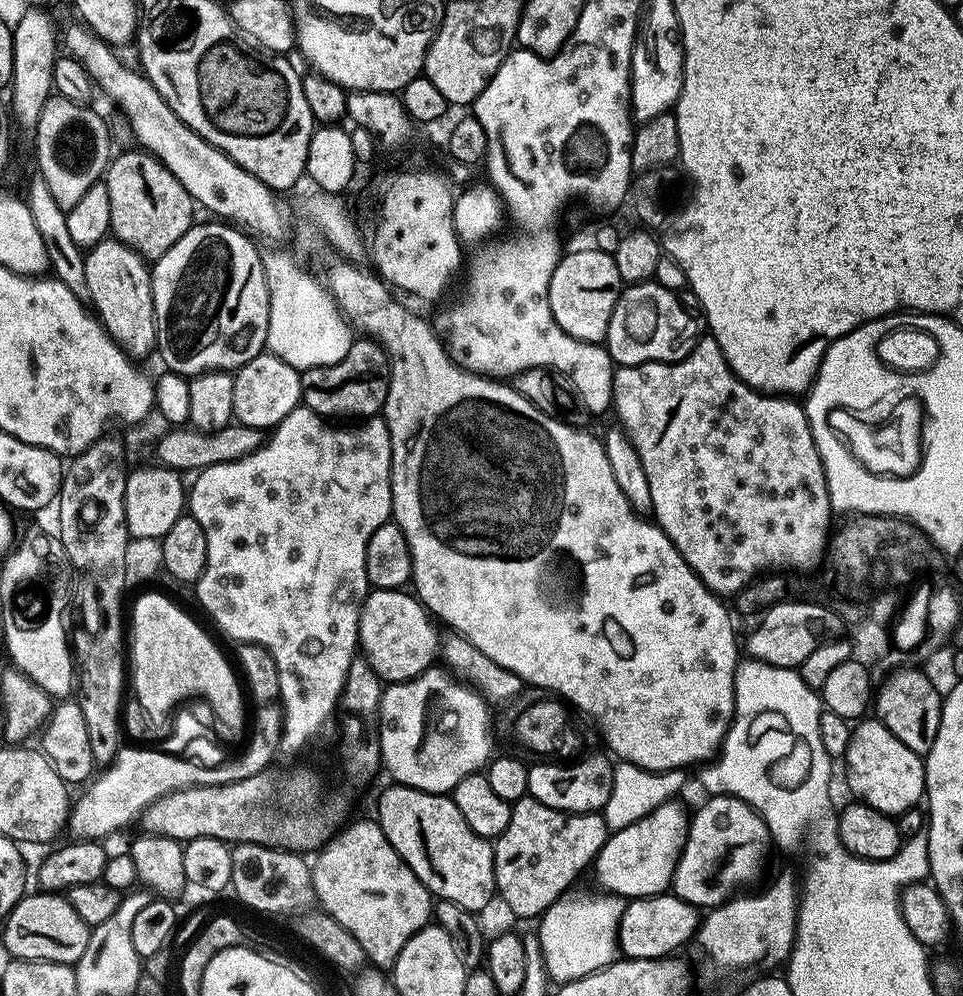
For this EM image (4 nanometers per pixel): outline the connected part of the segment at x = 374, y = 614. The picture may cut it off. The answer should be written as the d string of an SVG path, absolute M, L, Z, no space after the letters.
M372 588L360 606L359 647L362 649L363 659L368 660L381 681L388 684L413 680L437 663L442 639L436 633L435 626L437 627L428 609L411 591Z

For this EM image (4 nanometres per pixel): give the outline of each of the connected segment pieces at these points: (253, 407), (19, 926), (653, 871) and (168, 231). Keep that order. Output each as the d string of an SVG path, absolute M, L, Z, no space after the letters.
M268 350L261 352L241 368L235 369L232 381L234 382L232 415L239 423L251 428L271 430L282 423L286 414L301 407L300 372Z
M37 891L37 896L25 894L2 922L4 948L9 957L18 960L45 960L51 964L75 965L86 954L90 926L78 918L68 900L55 892Z
M669 802L625 829L613 831L594 861L596 876L608 891L605 893L616 898L661 895L672 883L676 864L688 840L689 823L689 813L684 813L676 802Z
M143 150L135 151L124 152L117 160L115 157L102 180L110 194L110 232L145 261L155 262L192 228L198 205L161 160Z

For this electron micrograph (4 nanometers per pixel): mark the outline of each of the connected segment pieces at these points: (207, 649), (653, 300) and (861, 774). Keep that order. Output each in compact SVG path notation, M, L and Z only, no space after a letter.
M148 592L137 598L132 608L130 688L136 691L134 698L154 722L160 722L163 716L171 717L178 706L184 704L184 696L201 692L208 699L213 714L226 727L242 727L245 693L237 669L233 665L232 668L219 646L170 597Z
M655 282L629 284L621 291L614 314L610 314L606 337L613 365L674 364L692 353L697 340L701 339L702 324L699 319L692 320L691 314L680 305L679 298L675 291Z
M864 718L852 728L843 763L848 763L848 788L855 799L893 818L925 799L924 760L910 746L902 746L878 718Z

